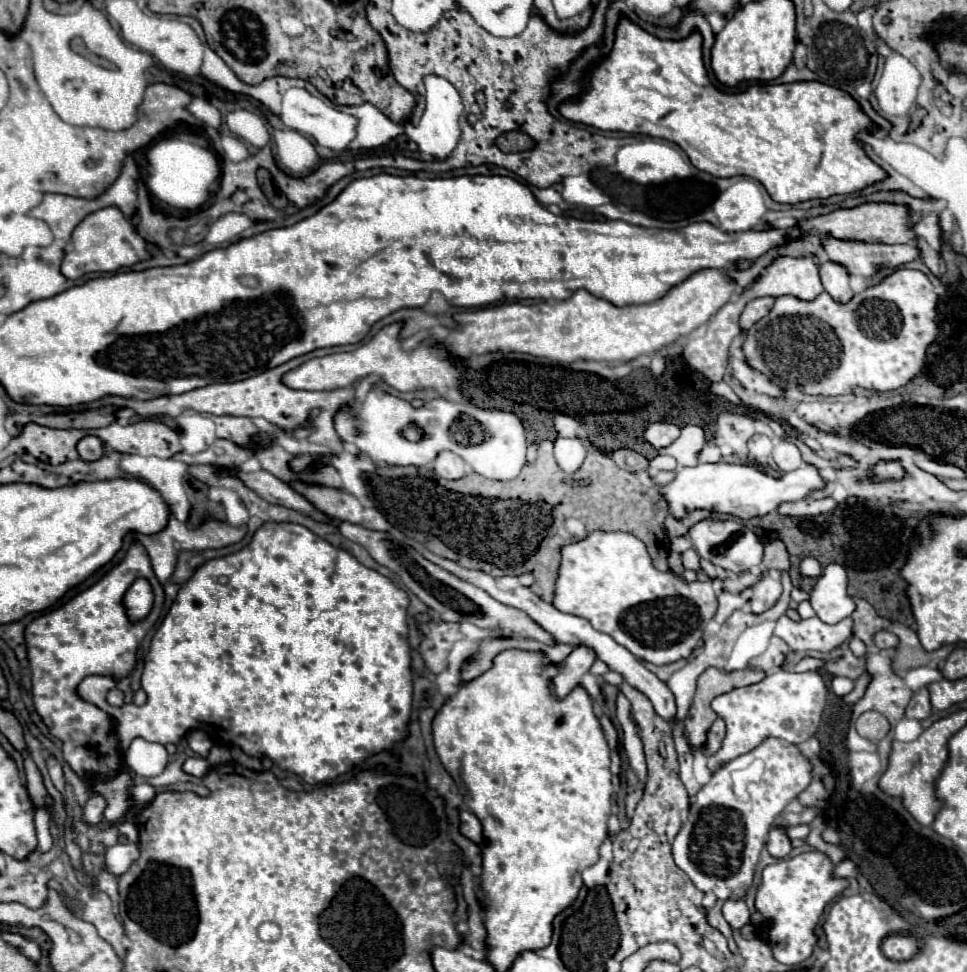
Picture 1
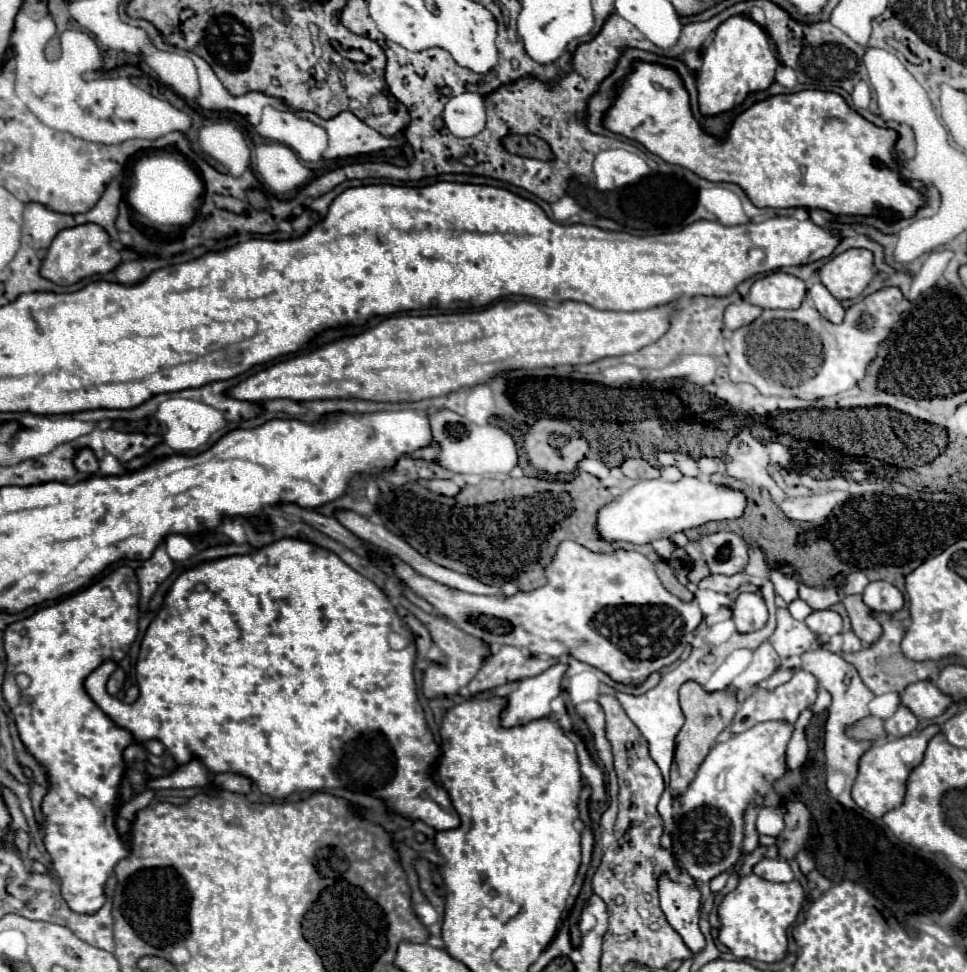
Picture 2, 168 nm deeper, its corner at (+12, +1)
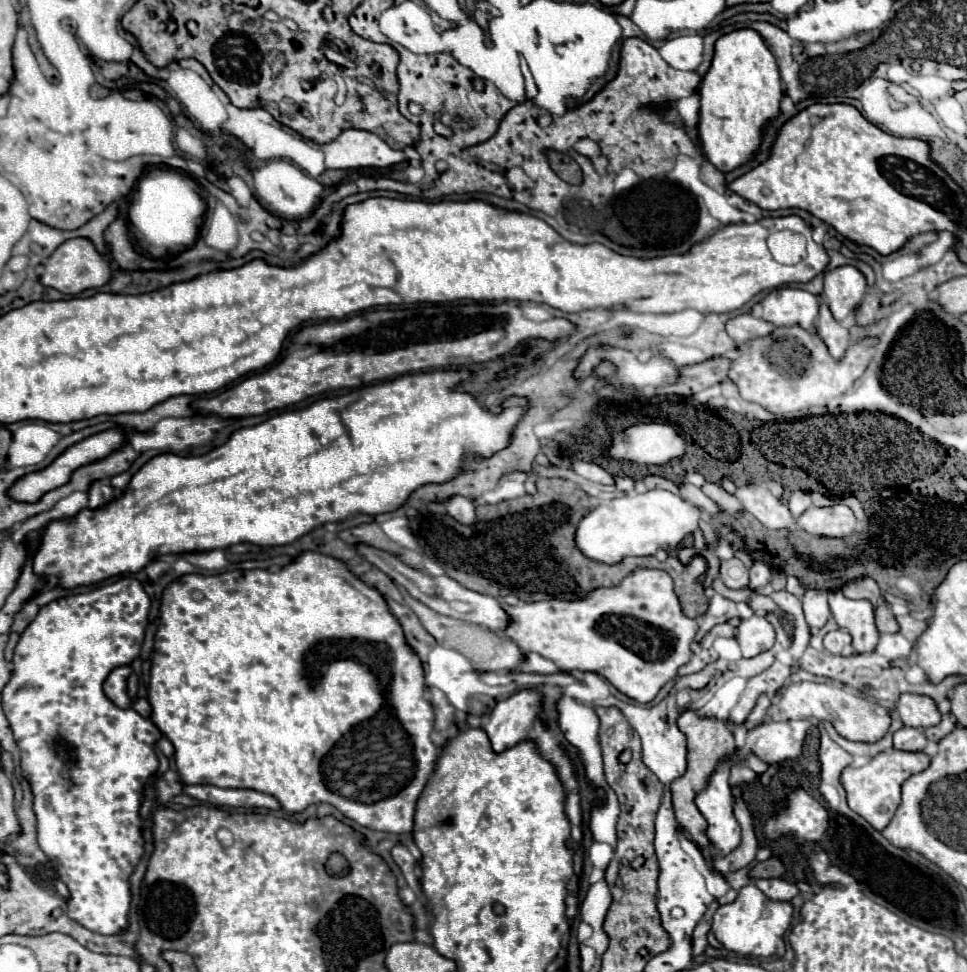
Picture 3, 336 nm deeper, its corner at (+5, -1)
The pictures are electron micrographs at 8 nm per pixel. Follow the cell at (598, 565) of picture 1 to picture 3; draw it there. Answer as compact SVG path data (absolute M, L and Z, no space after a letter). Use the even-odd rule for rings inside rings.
M637 568L617 586L595 588L579 600L547 598L541 602L519 602L515 606L501 602L501 606L507 612L509 622L499 634L513 640L523 652L539 652L543 658L553 660L559 670L597 672L605 676L621 694L643 704L651 702L661 686L675 678L679 666L689 662L691 642L699 630L697 620L683 614L669 574L653 568Z

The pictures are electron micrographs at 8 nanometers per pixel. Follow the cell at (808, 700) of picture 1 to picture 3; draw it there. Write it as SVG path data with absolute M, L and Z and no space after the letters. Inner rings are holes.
M799 682L785 688L783 694L779 694L779 702L773 704L769 710L769 720L799 720L813 716L817 720L829 720L839 724L839 734L847 740L859 740L859 742L877 742L885 736L891 718L889 714L877 714L867 696L851 694L849 690L837 686L837 684L821 684L821 682Z

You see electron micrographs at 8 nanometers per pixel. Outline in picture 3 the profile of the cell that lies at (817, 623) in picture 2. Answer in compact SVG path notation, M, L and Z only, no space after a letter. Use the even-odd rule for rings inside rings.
M837 628L837 630L831 630L831 632L825 634L823 644L825 644L825 648L827 648L829 652L833 652L833 654L841 654L843 648L851 644L851 638L849 638L849 632L847 632L847 630Z

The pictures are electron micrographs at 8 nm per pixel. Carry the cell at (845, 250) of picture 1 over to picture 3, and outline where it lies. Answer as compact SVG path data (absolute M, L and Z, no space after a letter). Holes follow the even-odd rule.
M839 266L825 274L823 296L827 296L829 308L839 322L845 320L859 306L865 290L867 280L855 266Z

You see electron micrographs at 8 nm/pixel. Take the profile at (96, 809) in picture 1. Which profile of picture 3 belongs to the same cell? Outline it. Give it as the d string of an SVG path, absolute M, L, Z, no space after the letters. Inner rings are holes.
M123 576L115 582L103 584L99 588L89 590L89 592L83 592L83 594L71 594L71 596L59 598L59 600L53 600L51 604L47 604L39 610L35 620L21 634L21 638L17 642L17 648L15 648L15 654L13 654L13 676L11 676L9 684L3 688L3 712L5 712L5 716L7 716L7 720L13 728L17 746L21 750L23 774L31 782L31 788L33 788L33 794L35 794L33 810L37 814L37 840L39 840L39 846L51 858L51 862L57 868L59 878L69 888L69 894L71 894L69 900L67 900L69 918L73 918L81 926L85 926L93 932L99 932L99 934L119 934L121 930L127 928L127 912L129 912L129 902L131 902L129 876L131 876L133 868L137 866L137 862L143 854L143 838L141 838L141 824L143 822L141 822L141 816L139 816L141 790L143 790L145 784L153 784L153 778L155 778L155 772L157 772L157 766L159 766L153 746L161 738L159 728L149 718L139 716L133 708L129 708L129 710L117 708L103 694L101 686L103 686L107 674L113 668L131 664L139 656L143 636L145 636L149 606L151 606L151 600L149 600L147 592L143 590L141 582L137 578L131 578L131 576Z

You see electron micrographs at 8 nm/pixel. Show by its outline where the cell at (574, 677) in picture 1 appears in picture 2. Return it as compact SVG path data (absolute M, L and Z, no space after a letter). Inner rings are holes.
M558 662L546 672L526 678L514 692L506 696L506 706L500 712L500 724L504 728L522 726L550 714L552 700L562 692L560 682L566 672L566 664Z

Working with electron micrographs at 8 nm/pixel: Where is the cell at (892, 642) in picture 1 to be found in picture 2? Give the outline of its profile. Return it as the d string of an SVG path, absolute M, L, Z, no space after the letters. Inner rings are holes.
M860 594L846 596L844 606L846 606L848 614L850 614L852 630L856 632L856 636L864 644L872 644L882 634L882 626L878 622L878 618L872 614L872 610L862 602L862 596Z

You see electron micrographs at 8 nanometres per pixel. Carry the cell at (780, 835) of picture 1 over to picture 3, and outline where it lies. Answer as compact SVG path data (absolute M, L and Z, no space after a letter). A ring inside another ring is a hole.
M761 878L755 884L773 900L793 900L799 894L799 888L783 878Z

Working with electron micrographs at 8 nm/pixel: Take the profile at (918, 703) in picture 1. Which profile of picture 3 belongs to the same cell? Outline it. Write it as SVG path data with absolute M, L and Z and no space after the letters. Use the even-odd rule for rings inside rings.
M903 726L901 730L897 730L893 734L893 746L897 750L923 750L927 744L927 738L923 734L923 730L919 728L911 728L911 726Z

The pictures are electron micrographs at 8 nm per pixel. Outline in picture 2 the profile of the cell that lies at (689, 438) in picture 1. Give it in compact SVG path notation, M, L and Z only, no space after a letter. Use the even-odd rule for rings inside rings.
M674 452L676 460L678 460L678 468L684 476L692 476L692 478L698 478L700 476L700 470L698 470L698 464L686 454L686 452Z

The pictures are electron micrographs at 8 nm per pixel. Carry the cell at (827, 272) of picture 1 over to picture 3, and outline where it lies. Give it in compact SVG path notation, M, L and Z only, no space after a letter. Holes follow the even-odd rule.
M821 300L821 306L819 306L817 332L821 334L823 342L827 344L829 352L833 354L833 358L841 358L841 354L845 354L845 350L849 346L849 330L833 318L827 302L823 302L823 300Z

